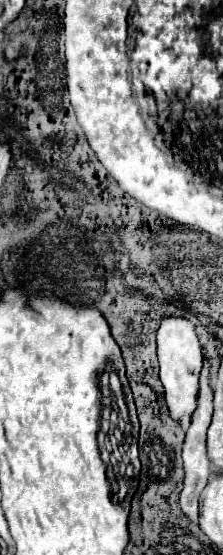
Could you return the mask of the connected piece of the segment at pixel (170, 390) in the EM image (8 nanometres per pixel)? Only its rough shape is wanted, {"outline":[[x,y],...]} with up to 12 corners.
{"outline":[[194,323],[158,329],[164,399],[174,421],[196,411],[202,347]]}

